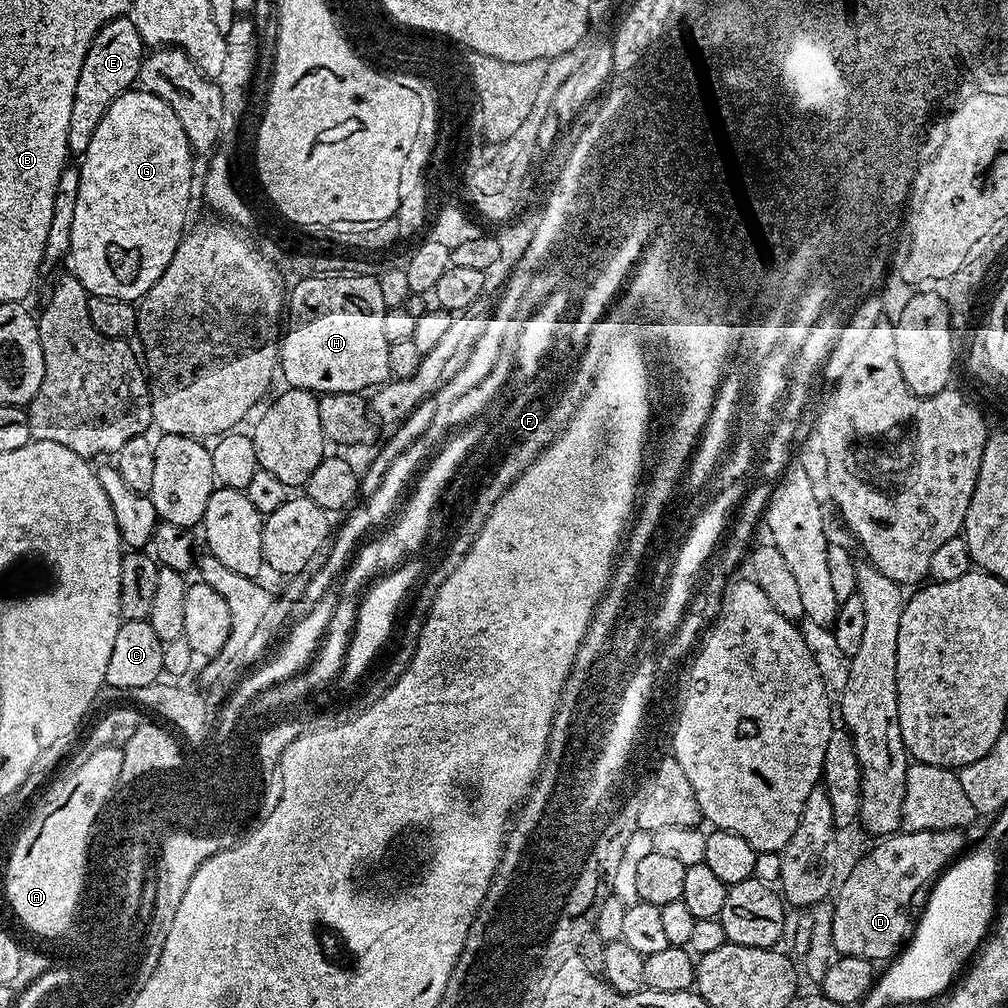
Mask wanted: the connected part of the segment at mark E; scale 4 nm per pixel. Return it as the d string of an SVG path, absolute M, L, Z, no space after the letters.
M127 15L103 24L98 30L82 62L82 74L78 74L78 90L74 90L74 110L70 110L68 150L73 157L83 157L106 110L110 110L114 101L139 81L145 55L146 45L142 34L138 34L134 22Z

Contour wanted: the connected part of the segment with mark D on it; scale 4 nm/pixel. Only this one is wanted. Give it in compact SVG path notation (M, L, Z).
M954 829L900 830L877 839L835 893L831 947L840 956L891 961L909 939L918 905L941 871L961 855L964 835Z

